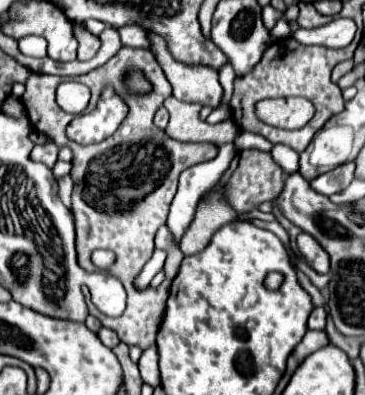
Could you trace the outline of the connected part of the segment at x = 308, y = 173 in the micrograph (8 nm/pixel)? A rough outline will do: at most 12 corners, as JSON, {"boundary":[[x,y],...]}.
{"boundary":[[312,145],[300,153],[300,173],[308,181],[326,173],[328,167],[314,167],[308,161]]}

